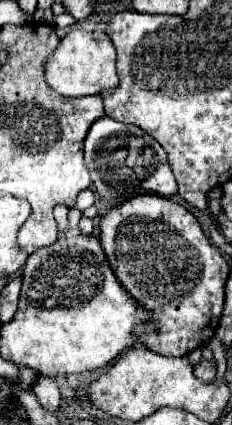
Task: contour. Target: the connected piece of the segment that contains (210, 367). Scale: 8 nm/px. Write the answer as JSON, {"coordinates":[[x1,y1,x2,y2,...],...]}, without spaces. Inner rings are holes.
{"coordinates":[[200,359,200,363,194,365,194,375,202,381,210,381,216,377,216,361,214,359]]}

